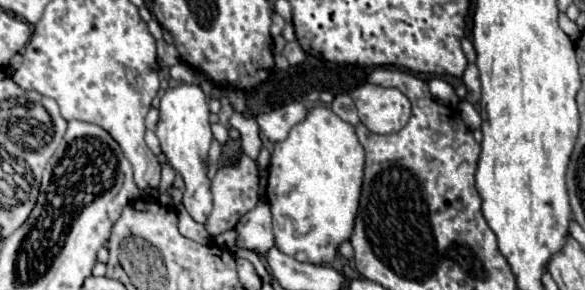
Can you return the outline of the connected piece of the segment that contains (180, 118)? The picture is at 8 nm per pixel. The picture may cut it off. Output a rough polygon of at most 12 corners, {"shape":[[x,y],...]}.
{"shape":[[179,82],[161,100],[157,138],[181,174],[195,222],[213,207],[207,96]]}

